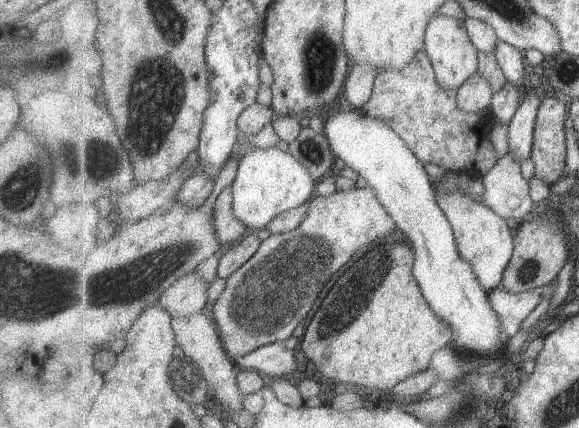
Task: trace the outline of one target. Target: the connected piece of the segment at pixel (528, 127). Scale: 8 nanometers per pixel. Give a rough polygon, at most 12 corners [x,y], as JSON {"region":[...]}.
{"region":[[527,90],[509,125],[509,154],[516,163],[531,158],[540,104]]}

